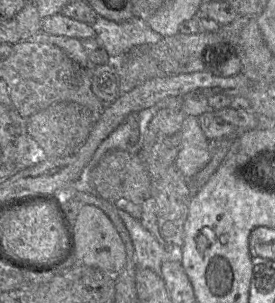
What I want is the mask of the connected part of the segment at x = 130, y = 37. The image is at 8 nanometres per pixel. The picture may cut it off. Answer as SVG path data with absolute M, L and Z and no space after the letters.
M97 16L91 26L111 59L121 57L137 46L151 46L163 38L147 21L137 17L117 23Z

